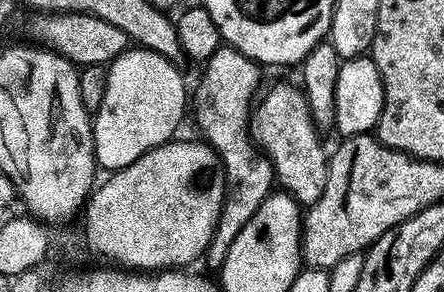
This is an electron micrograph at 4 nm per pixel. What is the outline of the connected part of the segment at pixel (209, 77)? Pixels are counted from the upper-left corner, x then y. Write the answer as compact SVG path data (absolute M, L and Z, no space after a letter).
M219 46L216 54L212 54L212 58L204 61L203 68L206 69L202 72L202 81L199 82L198 89L195 92L193 89L192 92L192 116L194 112L194 120L198 123L199 130L202 131L200 133L201 139L209 144L218 156L220 175L224 181L222 213L208 249L208 260L211 260L214 266L218 266L228 254L228 246L232 246L232 238L236 238L236 234L240 234L240 230L244 230L244 222L248 222L248 218L252 218L252 214L256 214L256 210L260 210L260 206L266 201L266 197L271 194L276 179L272 164L255 147L249 131L247 131L252 105L260 92L258 83L262 80L263 69L244 54L240 54L240 50L229 46Z

